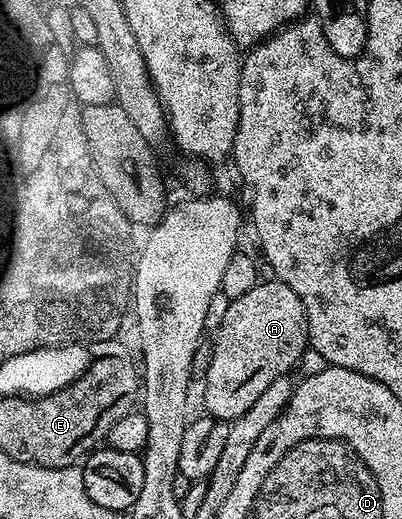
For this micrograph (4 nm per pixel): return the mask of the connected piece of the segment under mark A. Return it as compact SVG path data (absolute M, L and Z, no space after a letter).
M272 278L270 280L270 282L266 282L266 280L259 281L258 285L253 287L252 290L248 290L247 294L242 294L240 298L229 301L225 305L226 308L220 318L216 338L213 338L212 340L210 366L208 366L208 372L202 383L202 389L204 389L202 392L202 398L205 406L203 409L207 415L214 416L218 420L229 422L240 417L241 414L244 414L244 411L248 410L249 407L256 402L256 399L260 398L261 394L264 394L264 392L268 390L268 386L270 386L272 382L276 380L276 378L289 375L292 372L291 369L293 367L295 369L299 365L303 353L307 351L309 345L309 340L307 338L307 314L304 310L303 303L300 302L299 295L281 280L277 278Z

